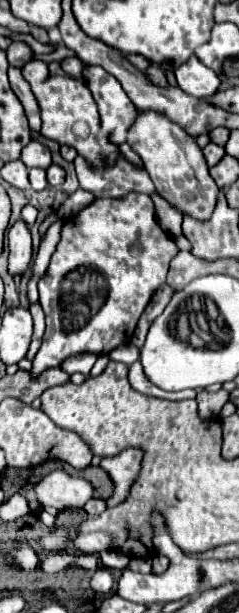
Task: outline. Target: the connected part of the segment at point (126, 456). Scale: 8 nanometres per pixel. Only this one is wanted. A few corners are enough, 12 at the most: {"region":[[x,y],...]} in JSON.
{"region":[[125,449],[101,461],[113,481],[107,507],[127,497],[139,473],[143,453]]}

